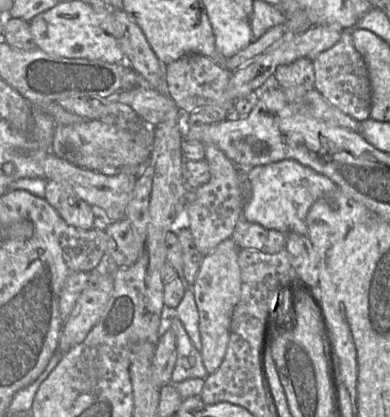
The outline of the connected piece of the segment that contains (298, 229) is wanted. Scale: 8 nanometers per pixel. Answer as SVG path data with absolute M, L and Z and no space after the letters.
M292 159L250 168L247 180L249 198L241 219L286 235L290 232L307 235L305 219L312 206L323 197L332 197L332 194L338 190L336 184L328 177Z

